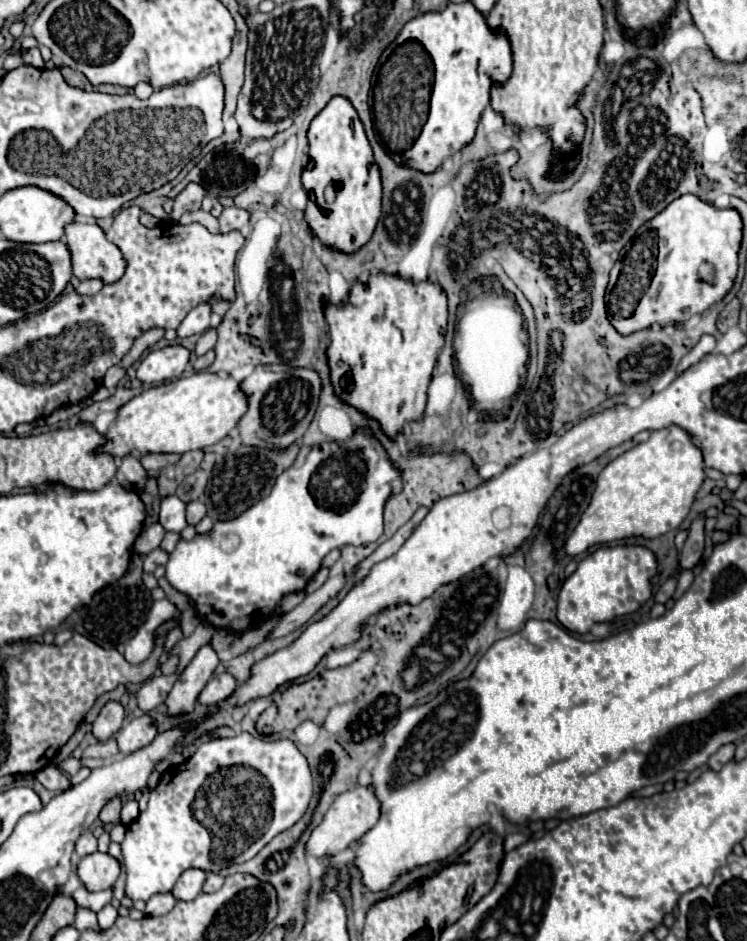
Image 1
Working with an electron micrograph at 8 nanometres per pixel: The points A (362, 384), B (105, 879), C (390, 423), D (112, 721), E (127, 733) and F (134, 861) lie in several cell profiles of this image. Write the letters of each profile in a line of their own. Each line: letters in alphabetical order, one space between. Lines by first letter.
A C
B
D
E
F

